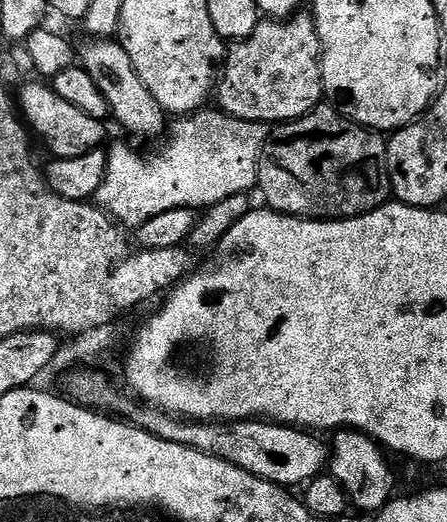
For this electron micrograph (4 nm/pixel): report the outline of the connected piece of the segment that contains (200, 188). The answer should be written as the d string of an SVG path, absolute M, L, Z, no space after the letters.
M191 115L176 120L175 134L164 143L163 150L148 161L134 152L115 153L109 149L105 173L95 196L96 206L120 226L137 229L170 209L203 211L230 196L250 194L250 189L256 188L259 179L259 150L265 140L264 130L254 121L237 121L223 115L203 116Z

